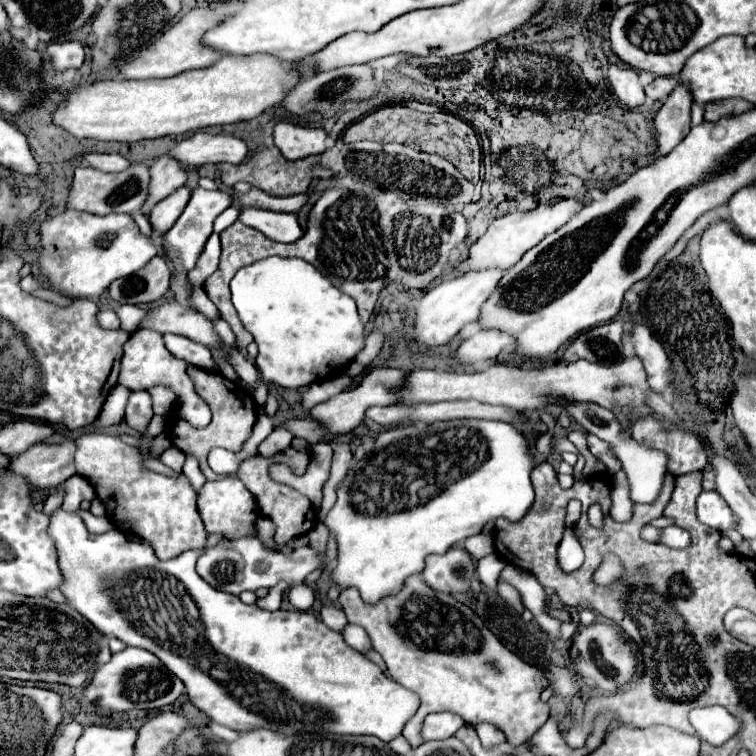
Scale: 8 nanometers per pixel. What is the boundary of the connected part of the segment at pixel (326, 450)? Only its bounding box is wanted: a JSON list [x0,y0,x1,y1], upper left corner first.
[286,441,332,509]

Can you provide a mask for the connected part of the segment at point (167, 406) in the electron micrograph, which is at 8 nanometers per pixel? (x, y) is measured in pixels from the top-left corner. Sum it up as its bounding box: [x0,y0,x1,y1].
[149,386,175,415]

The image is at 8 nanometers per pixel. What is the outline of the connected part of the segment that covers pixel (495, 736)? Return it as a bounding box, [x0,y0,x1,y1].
[474,723,506,747]

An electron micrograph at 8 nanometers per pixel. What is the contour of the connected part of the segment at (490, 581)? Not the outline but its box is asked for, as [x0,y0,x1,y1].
[476,553,506,589]

